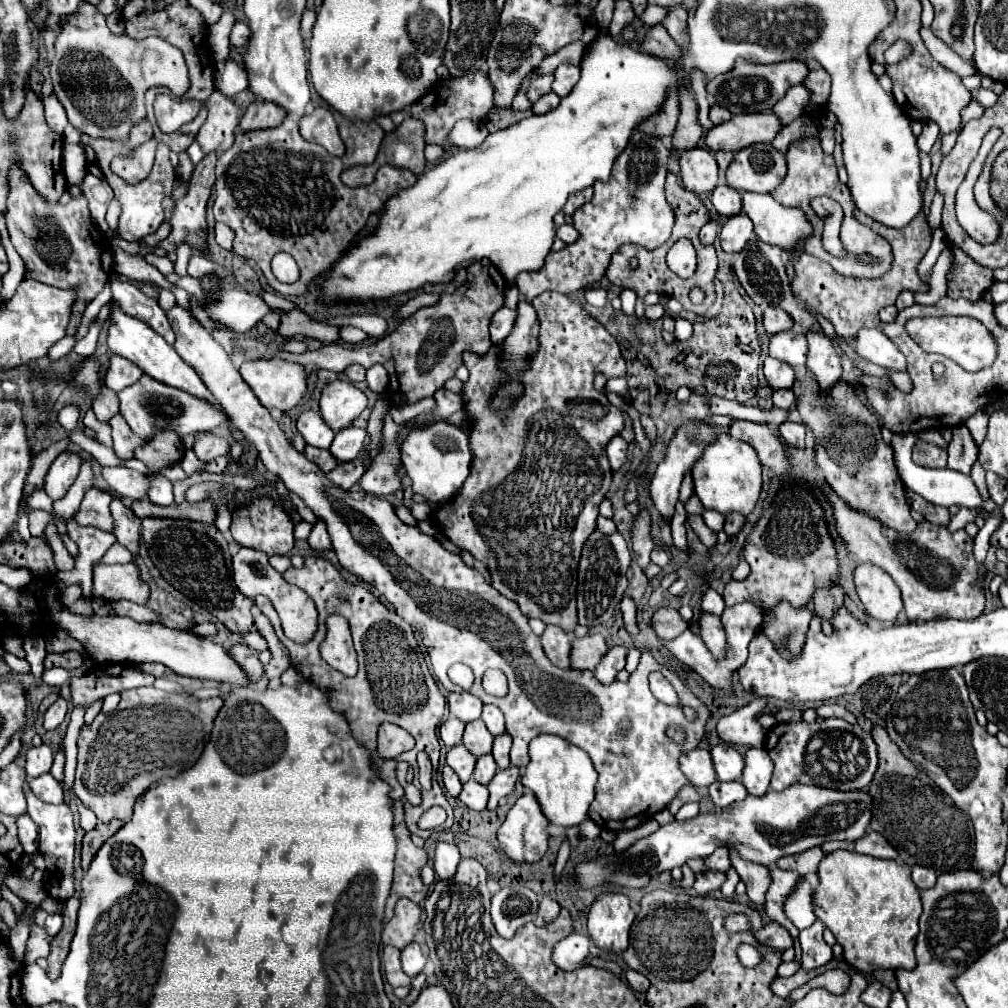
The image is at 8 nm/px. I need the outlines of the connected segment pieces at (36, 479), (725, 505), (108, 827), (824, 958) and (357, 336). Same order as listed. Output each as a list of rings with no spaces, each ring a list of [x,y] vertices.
[[[67,437],[61,439],[61,441],[55,441],[53,445],[49,445],[49,449],[45,449],[45,451],[35,459],[35,463],[33,463],[33,467],[31,467],[31,473],[27,475],[27,483],[25,483],[25,493],[27,493],[27,495],[29,495],[33,489],[37,489],[37,483],[43,485],[43,477],[45,477],[49,465],[55,461],[55,457],[61,453],[61,449],[67,447],[67,441],[69,441]]]
[[[723,435],[723,439],[707,447],[703,459],[695,463],[693,481],[695,481],[695,495],[701,499],[705,509],[713,509],[723,515],[741,513],[747,517],[755,509],[763,487],[757,451],[745,441],[737,441],[731,435]]]
[[[111,821],[111,823],[97,823],[97,827],[93,831],[87,831],[83,837],[83,851],[81,851],[81,867],[87,871],[91,859],[95,857],[95,853],[99,851],[99,847],[111,837],[115,835],[119,829],[123,827],[123,823],[119,821]]]
[[[817,921],[809,929],[803,929],[799,933],[799,943],[803,949],[803,959],[801,959],[803,969],[821,967],[833,959],[831,947],[823,941],[823,929],[825,929],[823,923]]]
[[[351,325],[339,327],[339,337],[341,337],[343,343],[353,343],[353,345],[359,345],[359,343],[369,339],[369,335],[365,331],[361,331],[357,327],[351,327]]]

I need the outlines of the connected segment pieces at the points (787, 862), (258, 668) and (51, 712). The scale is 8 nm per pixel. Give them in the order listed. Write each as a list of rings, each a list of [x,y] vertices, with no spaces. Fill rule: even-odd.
[[[815,847],[811,851],[803,851],[799,855],[791,855],[787,859],[779,859],[777,867],[779,869],[789,869],[789,871],[797,871],[799,875],[807,875],[807,873],[815,873],[819,867],[819,861],[825,857],[825,853]]]
[[[237,643],[235,647],[231,647],[231,657],[237,659],[237,663],[247,671],[247,675],[251,675],[251,681],[259,681],[263,677],[265,669],[257,659],[257,651],[253,651],[251,647]]]
[[[59,697],[49,709],[47,709],[47,713],[43,715],[43,727],[47,729],[47,731],[53,731],[53,729],[57,729],[61,723],[63,723],[63,719],[65,719],[65,715],[67,715],[67,711],[69,711],[69,707],[67,707],[67,701],[63,699],[63,697]]]

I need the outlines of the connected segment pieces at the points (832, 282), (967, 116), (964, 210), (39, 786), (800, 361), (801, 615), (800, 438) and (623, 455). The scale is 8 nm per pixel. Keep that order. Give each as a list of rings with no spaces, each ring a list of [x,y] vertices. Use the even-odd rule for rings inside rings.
[[[855,209],[855,219],[869,225],[877,235],[889,241],[893,251],[893,263],[889,273],[877,277],[877,279],[855,279],[855,277],[843,277],[839,275],[831,265],[825,261],[813,257],[813,255],[801,255],[795,263],[795,279],[793,279],[793,293],[799,297],[805,305],[811,305],[813,309],[821,311],[835,327],[835,331],[847,341],[853,343],[857,339],[857,331],[863,327],[879,327],[879,311],[887,305],[895,305],[895,299],[901,291],[925,291],[925,283],[917,275],[917,265],[925,257],[929,245],[931,245],[931,227],[925,219],[925,213],[921,211],[907,227],[895,229],[887,227],[883,223],[877,223],[875,219],[863,215],[863,211]]]
[[[969,103],[965,109],[963,109],[963,113],[961,113],[961,125],[965,125],[967,121],[971,121],[971,119],[975,119],[975,117],[979,117],[983,113],[983,107],[981,105],[977,105],[977,103]]]
[[[995,127],[985,135],[981,149],[979,149],[975,161],[971,163],[969,173],[965,175],[965,181],[961,183],[961,187],[957,191],[957,221],[977,243],[983,243],[983,245],[989,245],[996,241],[1000,230],[995,219],[988,212],[982,210],[977,205],[977,201],[973,199],[973,185],[981,173],[985,157],[993,149],[999,135],[1001,135],[1001,129],[995,129]]]
[[[45,773],[37,779],[33,779],[31,791],[45,803],[51,803],[51,805],[63,803],[63,785],[51,773]]]
[[[793,331],[777,333],[771,337],[769,355],[789,363],[791,367],[803,367],[807,359],[807,341],[803,339],[803,333]]]
[[[779,601],[779,605],[765,613],[763,631],[767,633],[769,639],[783,645],[781,653],[799,655],[805,641],[803,633],[807,631],[811,617],[813,613],[809,611],[809,607],[793,607],[789,601],[787,603]],[[785,633],[789,633],[787,641],[783,641]]]
[[[785,421],[785,423],[779,427],[779,435],[785,439],[785,443],[787,443],[789,447],[805,449],[805,425],[803,425],[803,423]]]
[[[615,435],[609,443],[607,443],[607,459],[611,463],[611,469],[617,471],[627,463],[627,441],[619,435]]]

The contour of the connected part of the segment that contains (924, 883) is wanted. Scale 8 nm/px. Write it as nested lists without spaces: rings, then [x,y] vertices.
[[[913,867],[913,881],[921,889],[931,889],[937,881],[937,875],[929,867]]]

